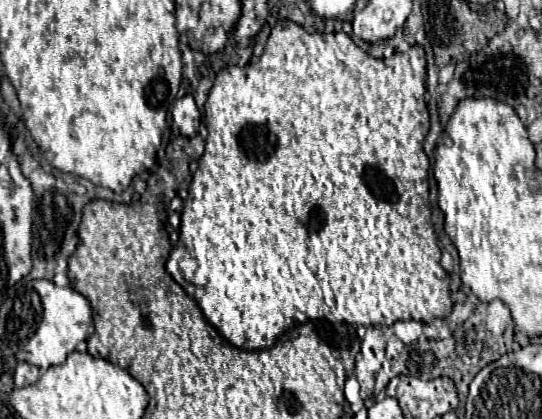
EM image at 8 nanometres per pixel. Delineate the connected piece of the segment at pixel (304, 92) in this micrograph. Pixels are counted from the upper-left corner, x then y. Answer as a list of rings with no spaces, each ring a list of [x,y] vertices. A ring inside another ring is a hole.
[[[287,19],[273,27],[261,59],[255,58],[243,67],[225,67],[217,73],[205,103],[209,137],[203,157],[199,159],[199,169],[193,175],[189,197],[185,199],[179,241],[167,259],[166,270],[185,293],[199,303],[209,323],[215,325],[231,345],[239,349],[269,349],[287,329],[313,319],[331,319],[332,324],[345,321],[343,324],[389,327],[395,321],[413,319],[429,323],[437,317],[449,317],[453,309],[449,275],[439,265],[441,249],[433,231],[429,205],[429,159],[423,151],[423,141],[429,131],[429,111],[423,99],[426,73],[426,55],[419,45],[411,46],[406,52],[396,52],[389,60],[376,59],[359,49],[347,33],[311,35],[301,25]]]

